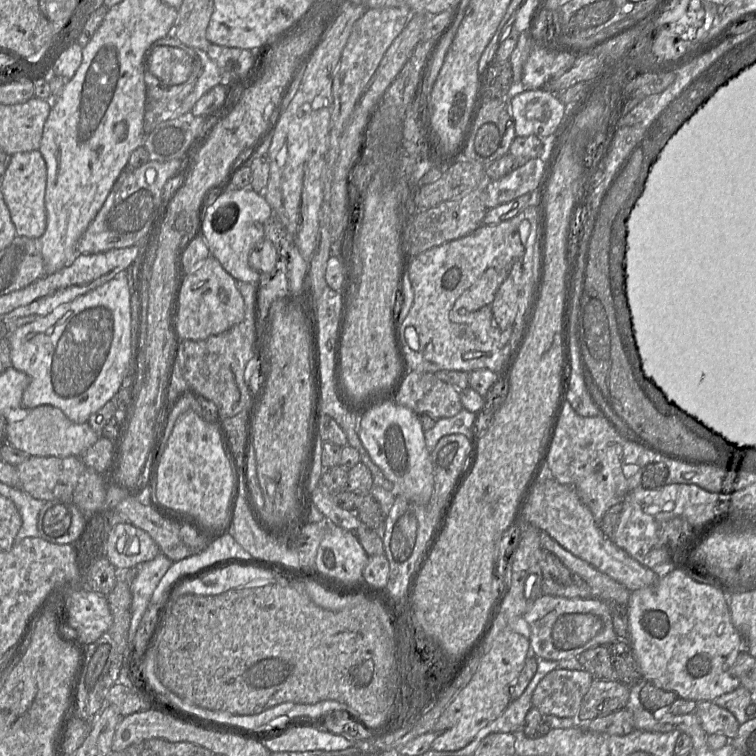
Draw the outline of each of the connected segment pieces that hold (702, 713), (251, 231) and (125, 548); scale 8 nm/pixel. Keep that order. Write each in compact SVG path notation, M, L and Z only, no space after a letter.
M700 701L697 702L694 713L707 735L720 733L729 739L736 737L740 723L727 709L719 707L713 701Z
M253 189L228 190L206 206L200 234L209 246L211 256L237 281L258 285L261 274L249 264L249 256L265 238L264 223L273 215L267 201Z
M124 522L107 533L105 556L116 568L130 568L155 558L160 549L143 529Z

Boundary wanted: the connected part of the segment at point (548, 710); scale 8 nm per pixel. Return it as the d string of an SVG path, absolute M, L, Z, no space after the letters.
M557 668L547 673L533 691L532 707L544 715L576 718L594 677L584 669Z

